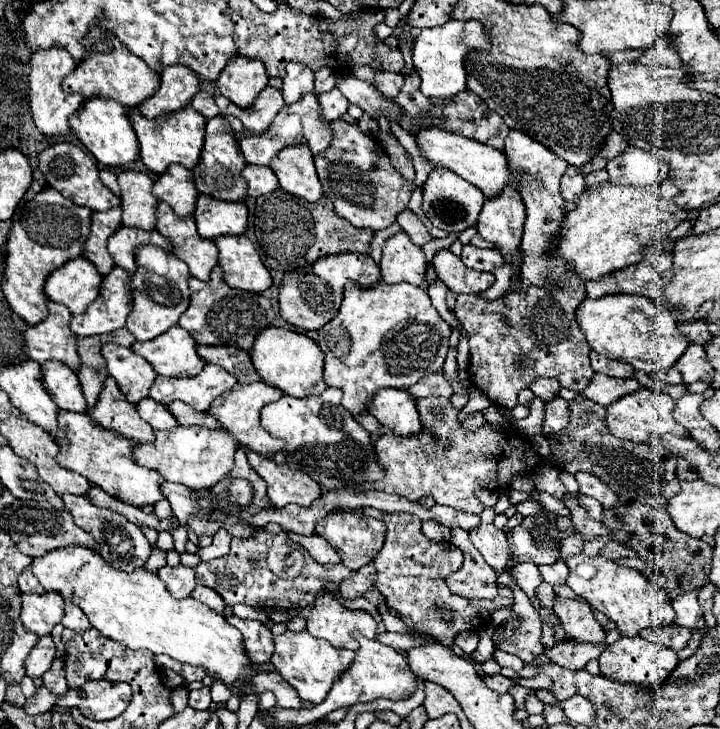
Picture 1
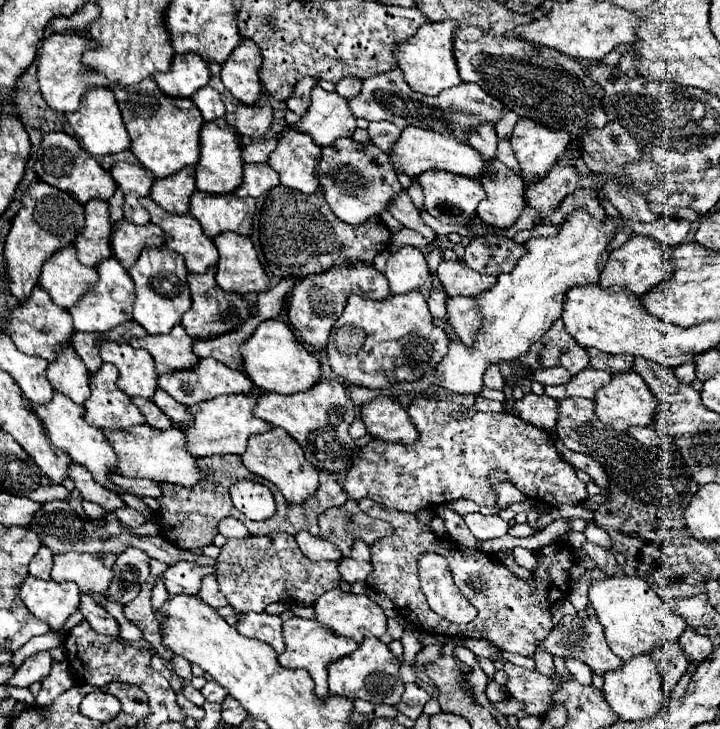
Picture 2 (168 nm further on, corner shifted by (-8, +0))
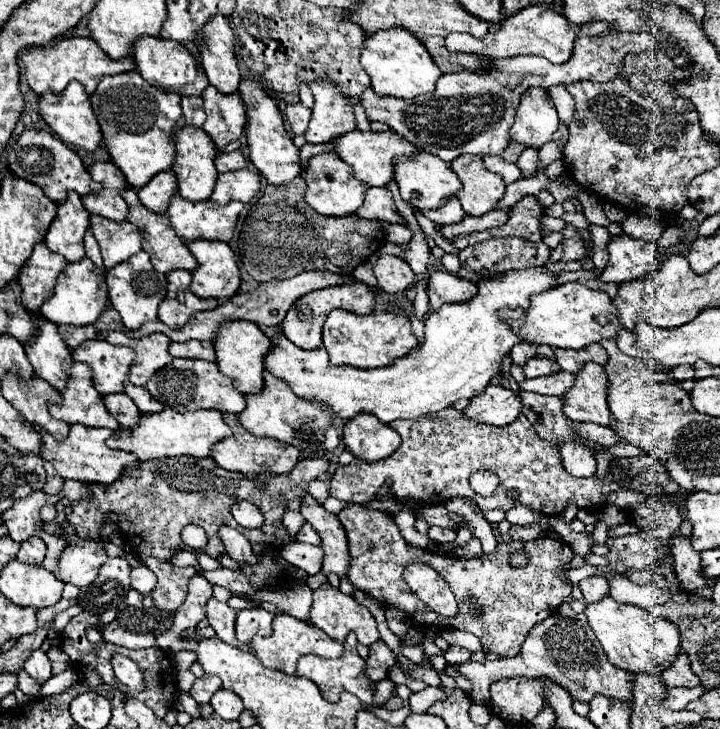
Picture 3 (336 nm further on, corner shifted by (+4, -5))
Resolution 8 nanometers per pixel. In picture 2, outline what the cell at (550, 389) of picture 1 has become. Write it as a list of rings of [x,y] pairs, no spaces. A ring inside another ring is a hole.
[[[548,367],[548,369],[538,369],[532,375],[534,381],[540,381],[542,385],[562,385],[570,379],[570,373],[566,373],[564,367]]]

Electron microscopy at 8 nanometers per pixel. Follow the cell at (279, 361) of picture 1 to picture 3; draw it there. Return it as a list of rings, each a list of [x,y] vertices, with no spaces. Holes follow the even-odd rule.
[[[226,322],[220,330],[220,334],[214,340],[216,344],[216,364],[222,374],[226,374],[234,388],[242,394],[258,394],[264,390],[264,360],[268,356],[268,350],[272,350],[272,340],[252,322]]]

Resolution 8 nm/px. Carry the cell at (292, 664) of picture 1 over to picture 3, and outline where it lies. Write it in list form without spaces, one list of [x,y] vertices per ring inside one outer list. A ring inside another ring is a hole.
[[[278,614],[274,618],[274,632],[272,636],[268,638],[262,638],[262,636],[256,636],[250,644],[252,652],[260,658],[260,662],[270,668],[270,670],[280,670],[284,674],[296,674],[296,662],[300,656],[306,656],[306,654],[316,654],[320,658],[336,658],[342,654],[344,646],[332,638],[328,638],[322,630],[316,630],[316,626],[312,626],[310,622],[302,622],[302,620],[296,620],[292,616],[286,616],[286,614]]]

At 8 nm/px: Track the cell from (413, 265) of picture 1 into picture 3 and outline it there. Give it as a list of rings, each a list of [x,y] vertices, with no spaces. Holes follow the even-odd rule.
[[[380,256],[374,264],[374,276],[378,280],[378,290],[388,294],[404,292],[416,280],[408,262],[398,256]]]

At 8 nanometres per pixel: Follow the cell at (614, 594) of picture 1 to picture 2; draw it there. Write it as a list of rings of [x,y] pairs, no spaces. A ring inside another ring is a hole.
[[[616,575],[610,579],[592,581],[590,603],[596,609],[596,617],[604,627],[610,649],[624,661],[636,655],[648,655],[658,645],[676,643],[680,633],[688,629],[686,621],[666,609],[664,601],[650,589],[650,585],[636,577]]]

